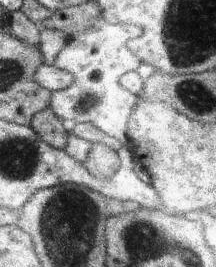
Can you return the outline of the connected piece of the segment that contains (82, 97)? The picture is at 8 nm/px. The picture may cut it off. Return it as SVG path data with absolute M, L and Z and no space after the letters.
M100 17L92 19L90 27L82 29L80 33L72 33L66 45L56 55L54 67L70 73L74 81L66 89L50 93L52 97L50 107L60 119L68 119L74 123L90 121L100 131L117 139L123 147L128 145L126 125L134 105L138 103L138 97L122 89L118 81L122 75L135 70L141 64L134 53L128 49L130 35L132 35L130 25L110 25Z

